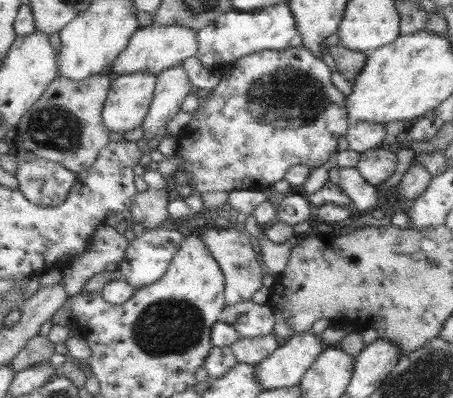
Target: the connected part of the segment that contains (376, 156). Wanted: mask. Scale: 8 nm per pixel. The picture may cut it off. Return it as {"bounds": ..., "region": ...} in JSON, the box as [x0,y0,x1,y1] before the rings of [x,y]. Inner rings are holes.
{"bounds":[357,148,398,186],"region":[[[397,148],[370,149],[362,153],[357,169],[374,185],[378,186],[392,178],[398,170]]]}

